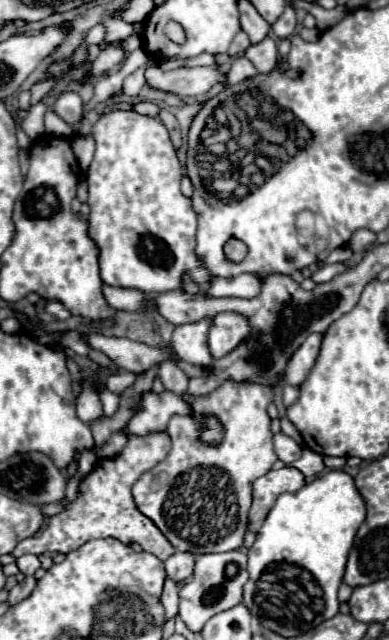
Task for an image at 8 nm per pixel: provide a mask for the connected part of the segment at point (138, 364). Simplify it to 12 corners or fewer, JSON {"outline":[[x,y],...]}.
{"outline":[[86,334],[122,370],[144,372],[164,360],[172,350],[150,348],[128,338]]}

